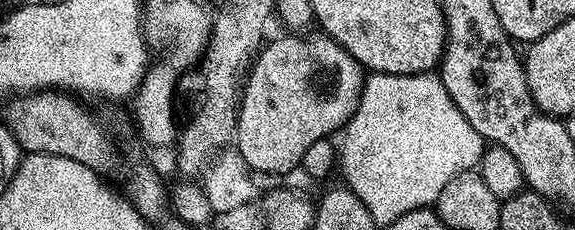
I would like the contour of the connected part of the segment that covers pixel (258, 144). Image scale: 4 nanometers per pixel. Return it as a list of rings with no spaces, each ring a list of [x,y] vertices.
[[[285,33],[282,34],[282,39],[277,39],[274,43],[266,42],[247,72],[247,78],[244,80],[241,93],[241,106],[237,112],[235,150],[242,155],[243,161],[246,162],[250,172],[258,173],[257,171],[262,171],[265,175],[282,177],[287,174],[289,170],[300,167],[303,153],[307,153],[307,149],[311,145],[315,145],[315,141],[332,136],[334,134],[332,131],[340,132],[345,124],[348,123],[349,118],[355,113],[357,102],[361,99],[361,88],[364,87],[367,78],[366,72],[363,70],[361,63],[355,61],[355,57],[351,57],[351,53],[347,53],[330,35],[324,33],[313,34],[314,33]]]

